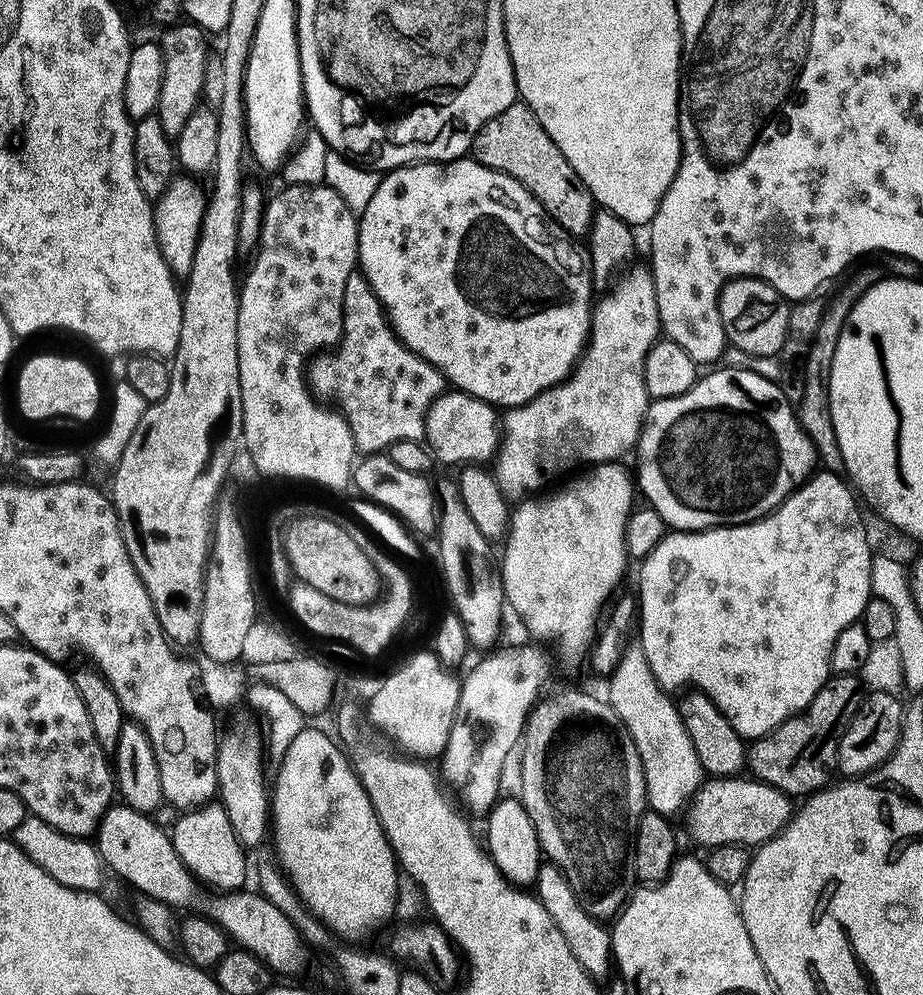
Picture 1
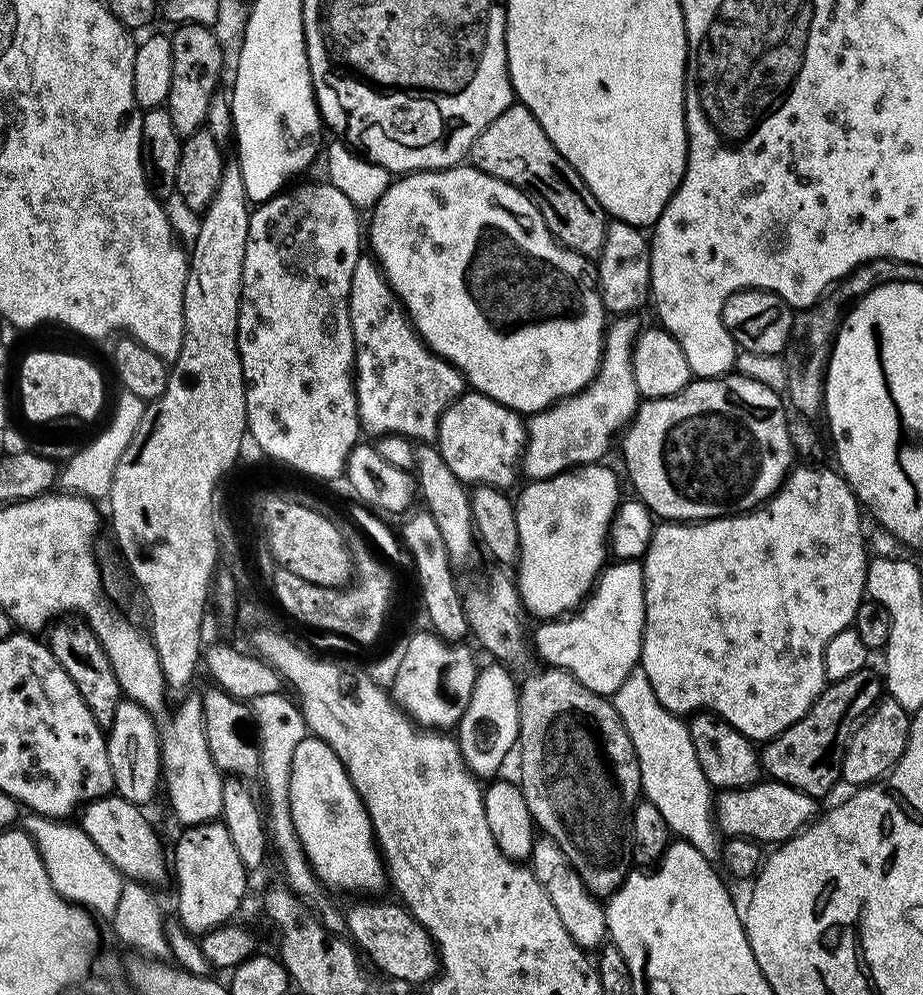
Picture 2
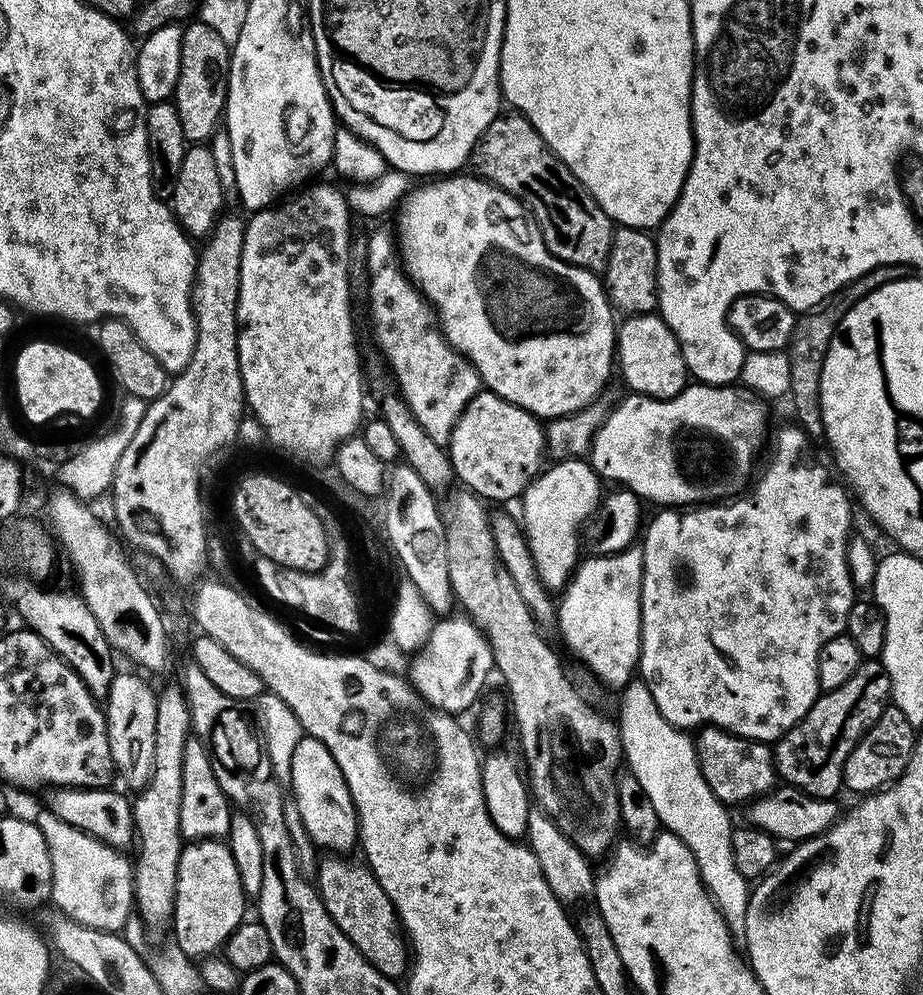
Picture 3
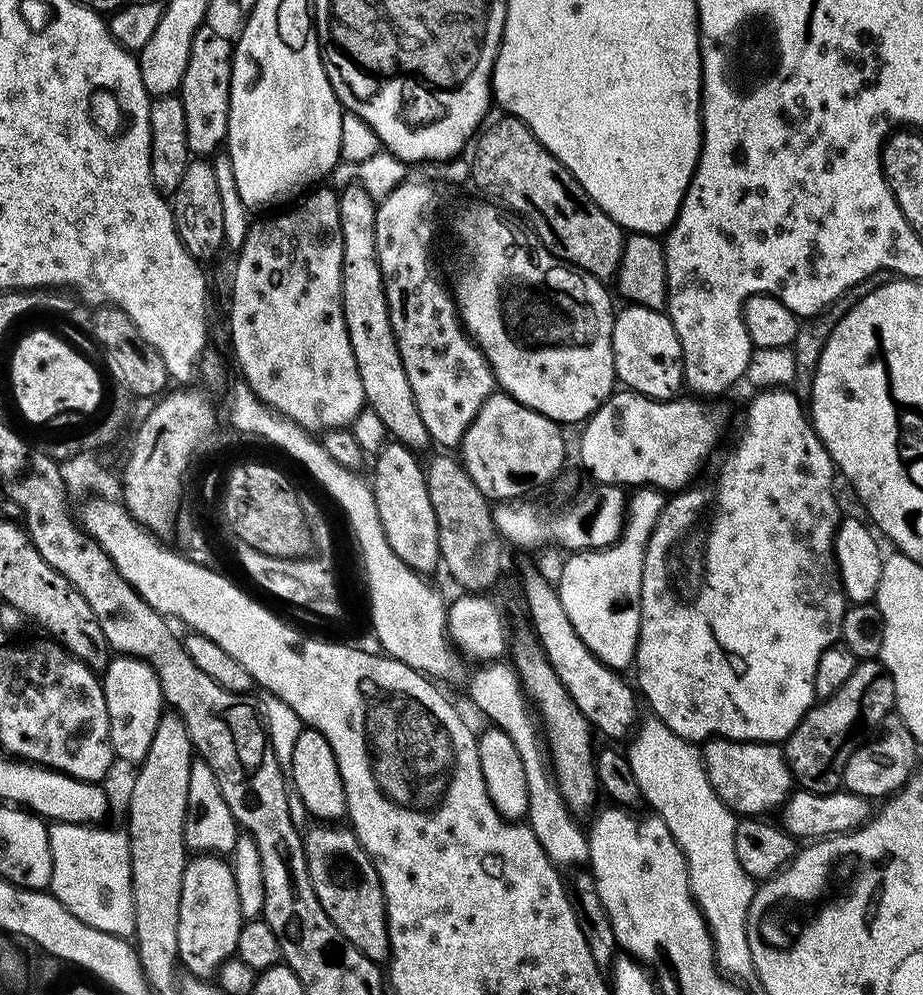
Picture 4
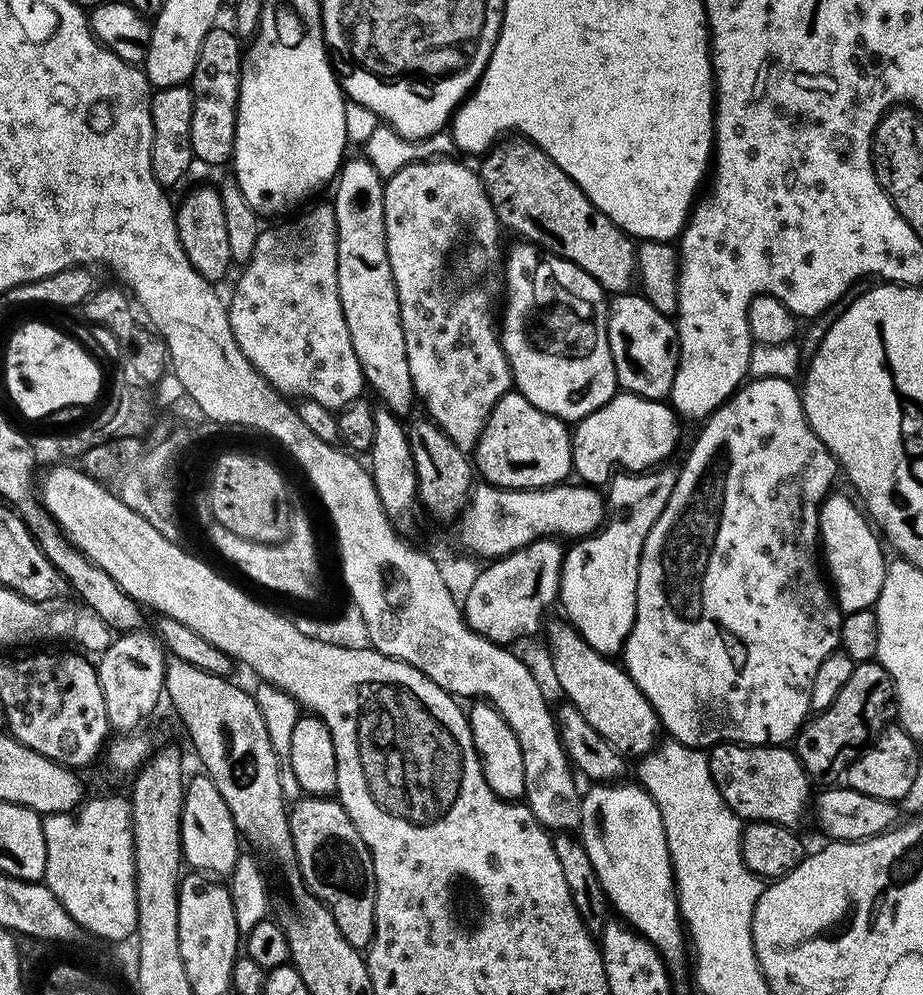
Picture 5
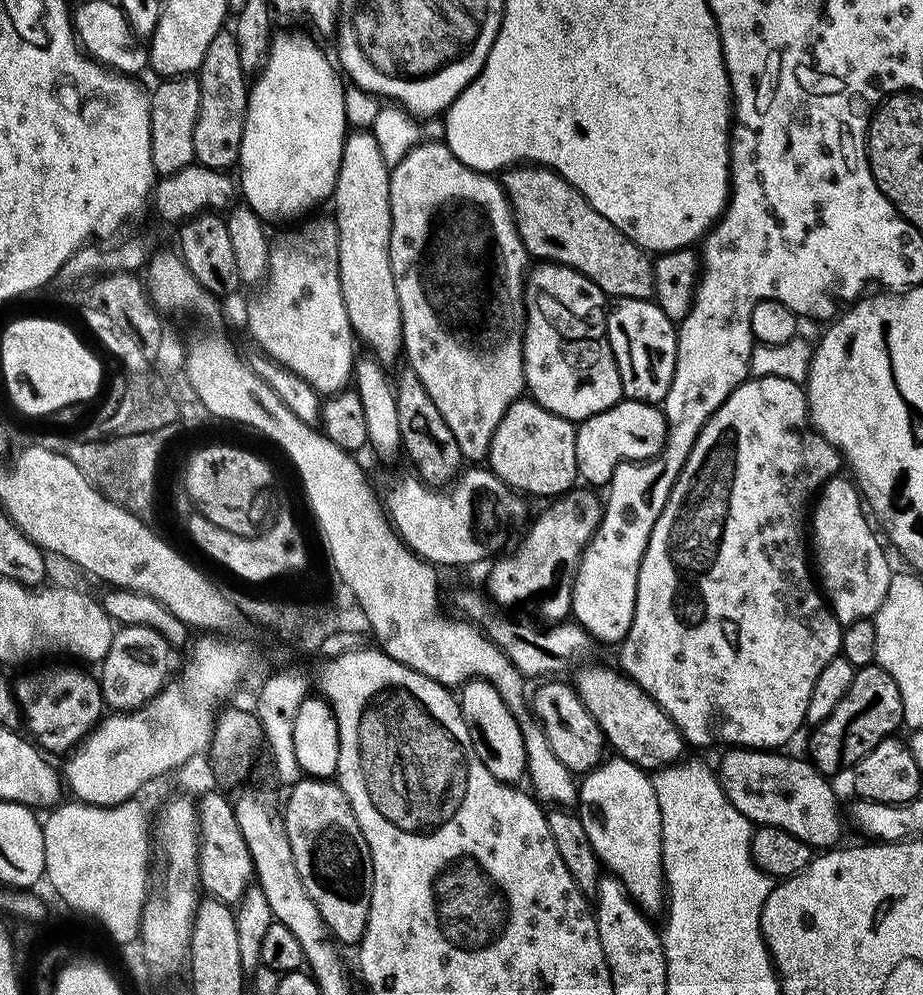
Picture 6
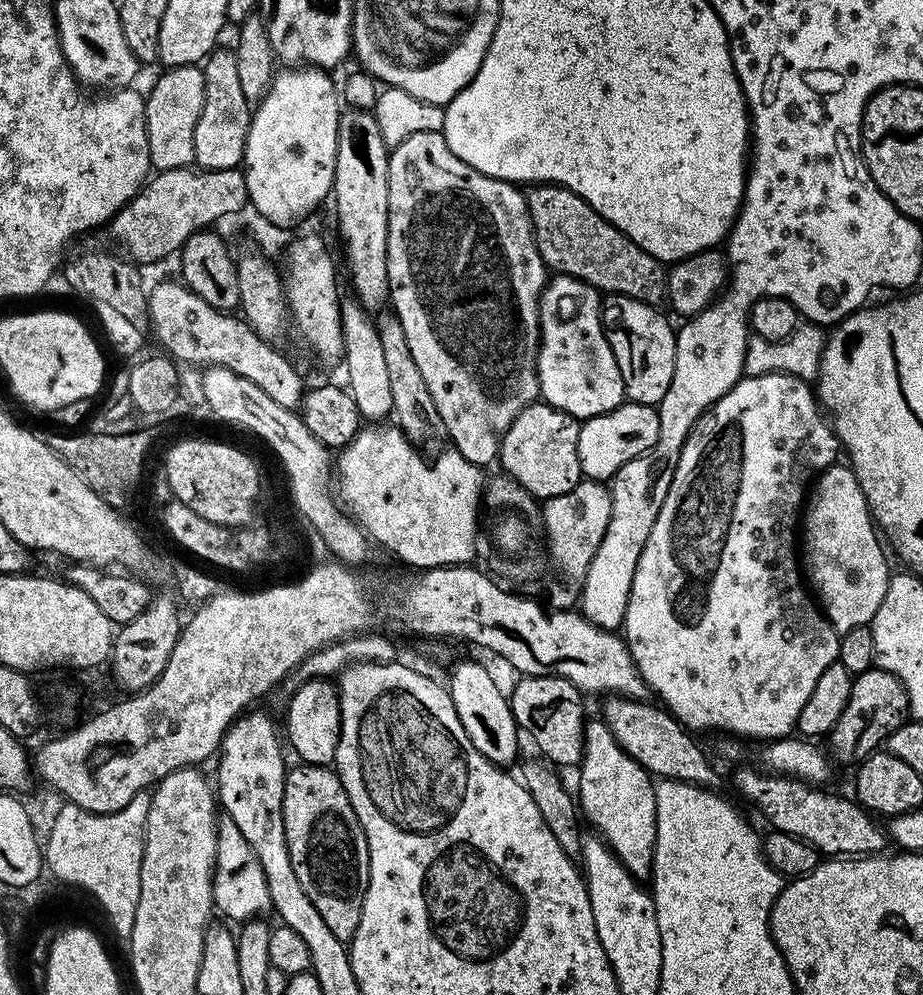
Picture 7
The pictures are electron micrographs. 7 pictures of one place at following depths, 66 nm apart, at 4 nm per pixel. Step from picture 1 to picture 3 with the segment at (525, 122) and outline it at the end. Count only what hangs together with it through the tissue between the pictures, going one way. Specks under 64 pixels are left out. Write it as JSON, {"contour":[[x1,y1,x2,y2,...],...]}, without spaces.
{"contour":[[505,111,496,116,494,122,486,126,486,130,482,130,470,157,470,168,480,179,489,180,494,186,506,190,527,206,532,217,536,219,536,225,540,227,540,233,544,235,550,254,562,258,562,262,570,262,597,274,603,273,610,258,614,221,605,214,602,206,598,206,595,198,586,190,586,186,578,182,578,178,569,170,566,162,562,162,562,158,558,158,554,150,546,146,542,134,534,130,534,126,521,112]]}

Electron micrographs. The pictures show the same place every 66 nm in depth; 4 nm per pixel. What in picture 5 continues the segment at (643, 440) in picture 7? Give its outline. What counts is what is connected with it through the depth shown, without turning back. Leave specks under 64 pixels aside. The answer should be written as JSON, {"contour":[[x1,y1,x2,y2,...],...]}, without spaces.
{"contour":[[621,391,610,402,606,402,606,406,594,410,575,425,572,432,572,471,577,477,580,475,579,479,589,486,604,486,609,483,616,469,643,472,663,465,667,461,664,459,680,444,680,424,682,420,676,409,664,400,647,400,635,396,633,392]]}

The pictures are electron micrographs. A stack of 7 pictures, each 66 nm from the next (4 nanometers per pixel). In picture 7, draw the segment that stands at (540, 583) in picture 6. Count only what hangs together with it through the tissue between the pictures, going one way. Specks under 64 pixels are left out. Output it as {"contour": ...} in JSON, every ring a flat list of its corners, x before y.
{"contour":[[581,479,574,490,566,490,566,494,558,494,554,498,543,501,544,517,543,539,546,541,546,556,558,571,564,575,564,592,572,596,572,600,562,593,552,596,551,607,556,610,568,610,573,607,573,598,579,597,584,586,586,570,590,570,590,562,594,562,594,554,598,554,598,546,602,546,602,538,606,538,606,526,610,526,610,498,612,493,607,483,598,480]]}

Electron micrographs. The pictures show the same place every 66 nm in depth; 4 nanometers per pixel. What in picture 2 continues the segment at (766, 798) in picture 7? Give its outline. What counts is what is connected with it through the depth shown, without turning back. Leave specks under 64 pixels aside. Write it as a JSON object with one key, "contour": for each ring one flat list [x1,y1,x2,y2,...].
{"contour":[[700,710,693,716,696,717,687,721,690,742,694,742,698,766,702,766,702,774,706,774,706,782,713,789,750,788,761,779,760,753,753,741,714,712]]}

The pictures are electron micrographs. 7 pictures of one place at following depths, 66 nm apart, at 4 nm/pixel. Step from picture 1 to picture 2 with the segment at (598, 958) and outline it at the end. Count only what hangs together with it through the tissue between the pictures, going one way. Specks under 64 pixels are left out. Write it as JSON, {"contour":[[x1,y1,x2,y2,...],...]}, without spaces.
{"contour":[[541,835,532,844,530,867,540,885,546,890,550,902,554,902,554,910,558,910,558,918,562,918,562,926,566,926,566,930,576,939,577,944,599,945,606,936,605,905,586,890,582,878,576,873,574,866,570,866,566,854,562,854,562,850,548,836]]}

